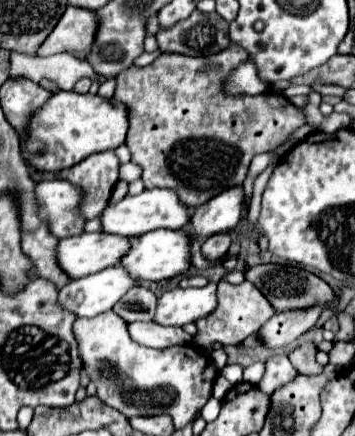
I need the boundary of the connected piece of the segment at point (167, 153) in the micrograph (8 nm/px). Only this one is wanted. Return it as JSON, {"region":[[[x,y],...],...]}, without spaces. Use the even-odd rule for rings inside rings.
{"region":[[[229,45],[227,49],[209,57],[187,57],[179,53],[161,53],[147,67],[129,67],[117,77],[115,101],[121,101],[131,111],[131,125],[125,145],[131,149],[131,161],[143,167],[143,183],[147,189],[171,187],[179,193],[185,205],[197,205],[197,199],[211,199],[221,191],[241,185],[245,181],[249,163],[255,155],[273,151],[289,139],[293,131],[307,123],[303,111],[295,109],[287,97],[273,93],[251,95],[231,95],[225,91],[225,81],[235,67],[249,61],[247,51],[239,45]],[[171,73],[185,73],[193,79],[169,79]]]}

